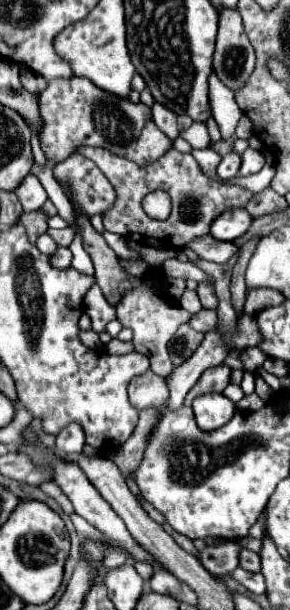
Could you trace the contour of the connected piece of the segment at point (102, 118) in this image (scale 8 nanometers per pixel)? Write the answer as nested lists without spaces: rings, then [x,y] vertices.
[[[73,76],[55,78],[53,82],[47,80],[47,88],[39,94],[39,110],[45,120],[41,148],[53,162],[69,158],[81,146],[99,146],[113,154],[121,154],[139,166],[147,166],[161,158],[173,144],[165,134],[161,134],[161,130],[157,130],[149,106],[143,102],[133,104],[129,98],[109,94],[87,78]]]

